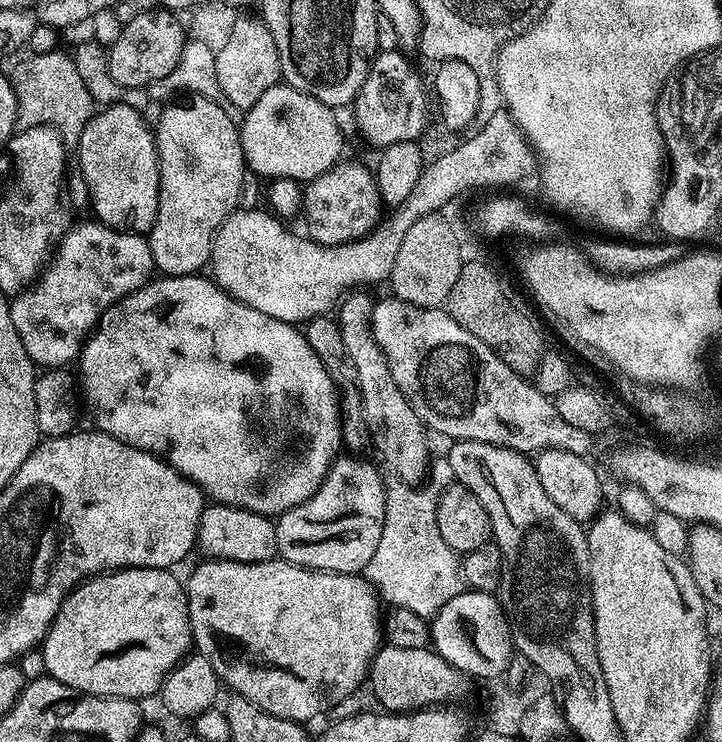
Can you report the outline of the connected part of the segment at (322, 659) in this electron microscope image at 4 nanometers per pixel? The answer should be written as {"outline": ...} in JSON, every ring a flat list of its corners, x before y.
{"outline":[[211,558,203,562,186,580,192,642,235,695,245,696,268,716,309,722,365,683,372,657,382,644,382,612,376,609,378,596,367,579,341,572,313,572,279,558,257,564]]}

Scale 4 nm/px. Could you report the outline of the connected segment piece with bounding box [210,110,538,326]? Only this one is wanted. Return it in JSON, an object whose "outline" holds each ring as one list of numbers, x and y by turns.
{"outline":[[501,110,496,112,491,118,490,122,479,125,471,134,465,135,464,141,461,144,456,144,453,146,449,152,444,152,441,154,437,160,429,159,425,163,424,167,420,170,420,177,418,182,414,182,414,190,410,190,410,198,406,198,406,202,397,205,391,209,392,214,387,218,381,219,377,223,376,227,372,229,368,235,364,236,360,240,351,240,349,244,333,244,331,246,326,244,317,244,315,240,311,238,305,238,303,235,294,236,292,233,287,232,283,228,281,221,277,219,271,211,263,210,264,212,255,212,254,209,248,208,243,212,243,210,237,210,230,213,224,221,222,226,218,231,216,231,216,241,212,244,212,258,210,261,210,269,212,268,211,275,214,277,217,284,220,285,224,291,229,292,235,300,240,300,246,306,250,306,254,310,262,310,262,314,270,314,274,318,278,318,282,322,287,324,295,324,297,326,303,325,305,322,312,320,316,316,323,316,325,314,331,313,333,309,337,307,338,301,347,293,349,290,355,289,357,286,368,286,364,284,376,284,379,280,387,281,391,277,392,271,394,270,394,258,398,258,398,249,402,247,402,238,406,238,406,234,410,231,410,226,414,226,414,222,418,222,418,218,426,218,427,216,434,216,443,213,444,207,455,198,459,192,466,192,470,188,496,188,492,190,502,190,506,184,516,184,519,180,524,180,532,171,537,171,538,168,538,157,531,144,528,143,528,137,524,135,520,130,519,124,516,123,516,117,510,111]]}

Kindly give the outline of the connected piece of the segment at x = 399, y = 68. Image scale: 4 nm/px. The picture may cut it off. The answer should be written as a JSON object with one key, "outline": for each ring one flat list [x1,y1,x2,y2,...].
{"outline":[[403,51,380,52,368,65,368,73,362,82,360,92,354,101,356,108,356,124,360,127,365,138,372,144,377,144,377,149,389,148,394,142,419,141,424,127,428,124,428,96,424,93,424,80,416,73,416,68,407,60]]}

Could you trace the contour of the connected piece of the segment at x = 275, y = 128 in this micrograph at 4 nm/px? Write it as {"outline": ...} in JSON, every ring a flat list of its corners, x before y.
{"outline":[[281,82,266,90,243,116,239,130,244,162,260,176,307,182,341,163,344,136,336,121,337,113,310,94]]}

